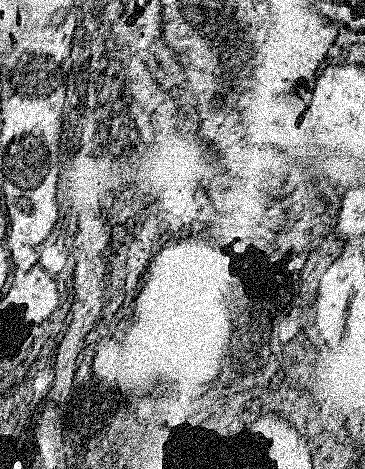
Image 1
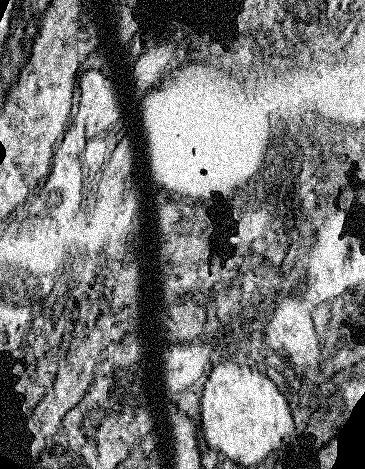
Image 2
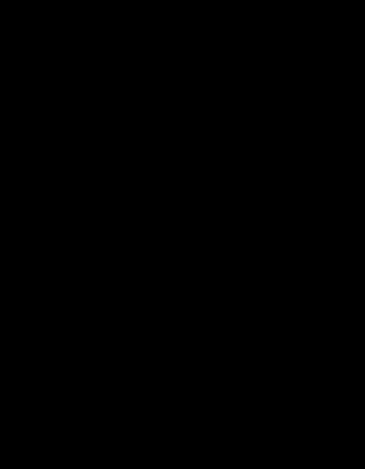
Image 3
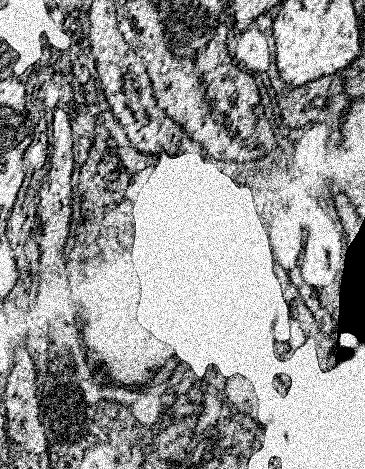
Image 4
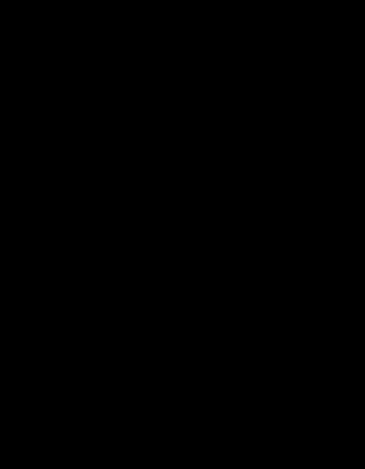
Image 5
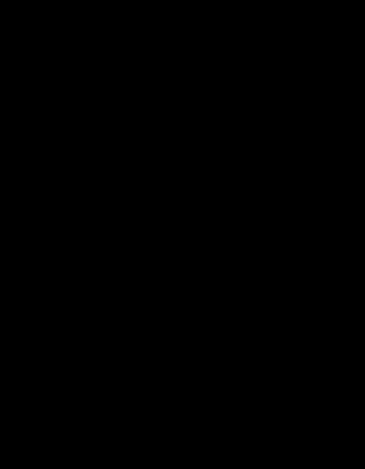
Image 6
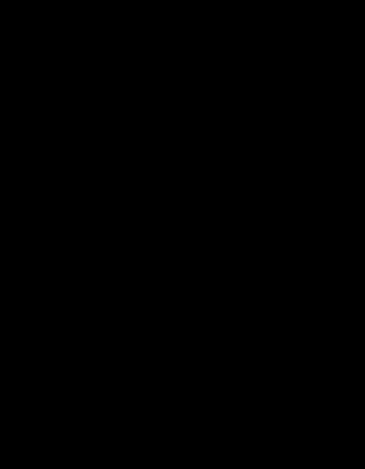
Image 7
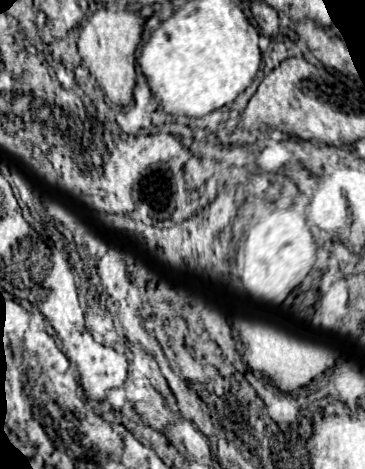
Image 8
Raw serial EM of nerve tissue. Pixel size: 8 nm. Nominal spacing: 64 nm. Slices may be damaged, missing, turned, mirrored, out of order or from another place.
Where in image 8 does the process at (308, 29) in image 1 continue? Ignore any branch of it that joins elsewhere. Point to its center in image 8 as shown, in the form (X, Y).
(105, 48)

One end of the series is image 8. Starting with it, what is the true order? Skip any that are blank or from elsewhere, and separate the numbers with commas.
8, 4, 2, 1

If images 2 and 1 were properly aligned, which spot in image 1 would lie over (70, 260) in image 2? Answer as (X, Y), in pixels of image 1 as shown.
(64, 132)

